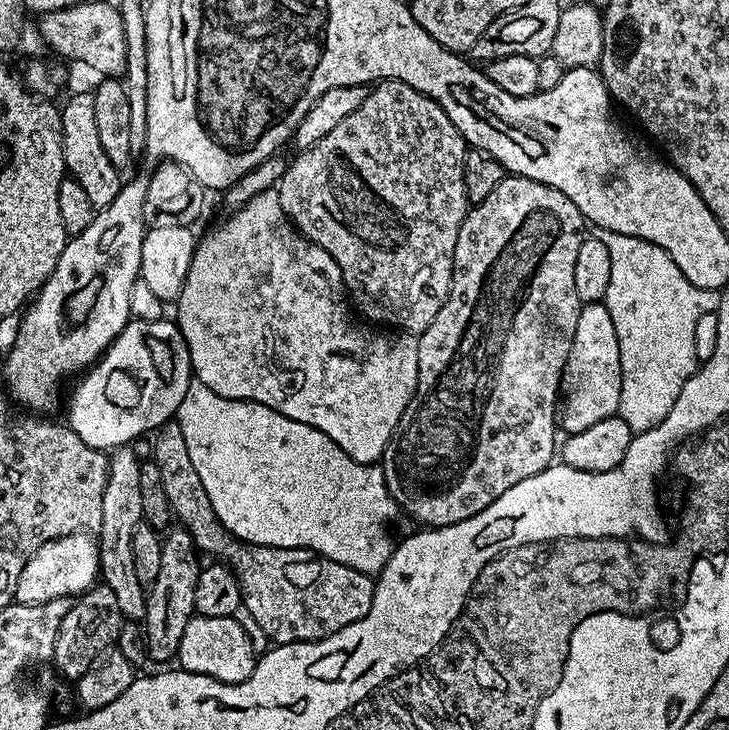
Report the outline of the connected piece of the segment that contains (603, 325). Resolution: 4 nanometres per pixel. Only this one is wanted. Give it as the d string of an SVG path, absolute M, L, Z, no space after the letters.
M602 302L583 305L578 314L578 330L574 330L574 346L570 346L570 358L566 362L564 373L560 379L560 394L558 397L559 431L569 436L582 434L582 430L617 415L620 410L621 394L622 362L618 350L618 334L614 334L614 322L610 318L610 310Z

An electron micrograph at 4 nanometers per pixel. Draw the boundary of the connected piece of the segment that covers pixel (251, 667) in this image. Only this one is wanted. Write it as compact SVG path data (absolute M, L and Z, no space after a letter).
M193 614L186 622L186 631L182 634L178 653L178 664L183 671L209 676L223 684L237 684L250 678L256 669L257 659L258 654L251 646L247 631L234 617L210 618Z

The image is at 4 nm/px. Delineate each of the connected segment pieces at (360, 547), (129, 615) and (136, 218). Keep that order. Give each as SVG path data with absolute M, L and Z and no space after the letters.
M194 382L186 390L186 398L182 398L182 406L176 412L175 423L182 426L182 434L186 438L186 446L190 449L190 459L194 462L194 470L198 470L198 478L202 478L202 486L206 486L206 494L210 494L210 506L214 506L214 514L226 526L228 532L233 532L239 540L248 544L261 544L275 548L308 548L319 556L330 558L342 566L350 566L362 574L375 577L386 566L386 562L396 549L396 519L401 519L400 507L394 502L390 490L386 486L384 469L379 463L359 464L346 450L332 441L329 436L322 434L314 426L306 426L302 422L294 422L294 418L286 418L266 406L256 404L253 400L231 400L222 398L210 390L210 386Z
M135 447L117 448L108 456L108 477L106 490L102 493L102 526L98 533L100 546L99 579L110 586L118 602L118 610L124 620L143 621L146 614L146 586L138 582L134 570L134 530L142 527L142 474L141 457L136 457Z
M144 174L129 184L127 181L121 187L118 198L114 198L108 208L99 209L82 234L69 239L68 245L62 250L62 258L58 258L58 266L54 266L43 288L35 293L34 299L23 309L16 341L4 360L4 380L8 383L6 388L17 405L36 414L52 414L48 412L54 411L60 400L60 383L67 376L75 377L91 368L112 345L114 338L122 334L128 321L133 319L130 290L134 290L136 281L140 279L145 233L142 217L147 185L148 176Z

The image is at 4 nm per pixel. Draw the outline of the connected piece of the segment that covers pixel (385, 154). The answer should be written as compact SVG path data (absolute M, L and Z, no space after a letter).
M381 80L371 91L365 95L362 106L358 106L354 114L342 118L342 122L338 122L338 126L334 126L334 130L330 130L330 134L326 134L322 142L318 142L312 148L303 149L299 153L300 157L289 163L284 171L284 177L280 179L278 191L282 210L288 219L307 240L313 240L315 244L322 246L322 250L326 250L326 254L330 254L330 258L338 262L338 270L342 270L344 286L351 303L355 305L358 312L360 307L359 315L376 326L387 326L389 329L399 330L405 334L419 334L428 329L430 322L434 322L438 310L442 310L452 285L452 267L454 250L458 242L458 230L470 211L464 181L466 145L463 134L456 129L454 122L450 122L446 110L442 110L442 106L438 106L436 100L431 100L426 94L414 90L414 86L406 86L406 82L401 80Z

